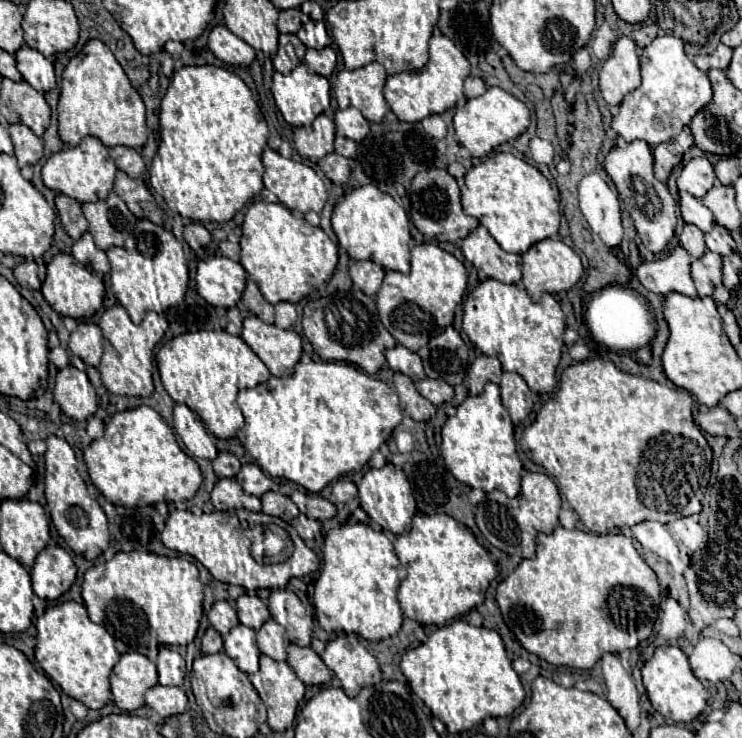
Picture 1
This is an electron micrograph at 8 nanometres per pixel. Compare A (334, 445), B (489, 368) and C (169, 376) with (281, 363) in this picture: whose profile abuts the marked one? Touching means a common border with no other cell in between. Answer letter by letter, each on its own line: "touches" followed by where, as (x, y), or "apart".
A: touches (289, 374)
B: apart
C: touches (255, 353)

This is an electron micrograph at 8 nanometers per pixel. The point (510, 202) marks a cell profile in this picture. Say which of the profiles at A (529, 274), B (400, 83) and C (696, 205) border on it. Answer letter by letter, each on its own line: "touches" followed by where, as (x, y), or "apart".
A: touches (540, 241)
B: apart
C: apart

